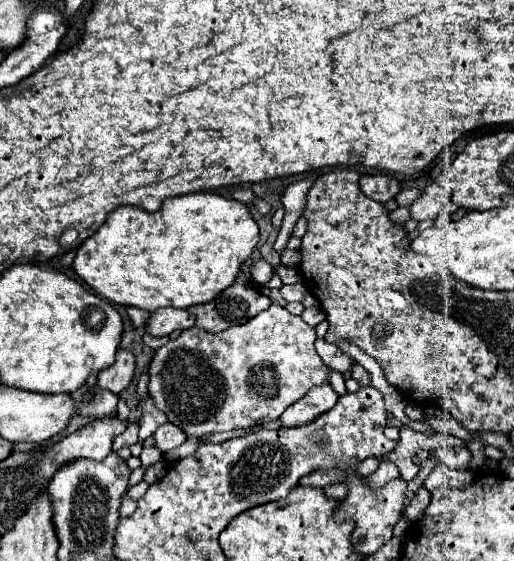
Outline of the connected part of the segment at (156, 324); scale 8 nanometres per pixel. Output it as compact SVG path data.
M163 307L151 313L145 331L155 337L163 337L177 329L189 329L193 325L195 325L195 317L189 311L183 311L177 307Z

